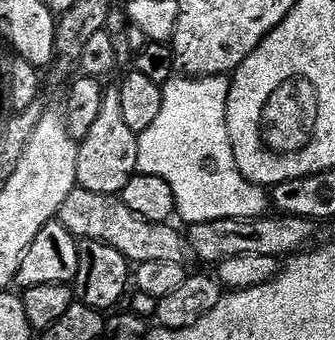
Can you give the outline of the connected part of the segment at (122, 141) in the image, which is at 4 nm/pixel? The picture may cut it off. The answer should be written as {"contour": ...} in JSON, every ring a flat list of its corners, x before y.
{"contour":[[109,87,103,95,103,107,99,107,99,115,91,131,77,146,77,184,87,191,96,193,112,193,119,195,127,183,136,177,137,160,139,159,139,134,131,131,123,120,123,110,119,99,119,88]]}

